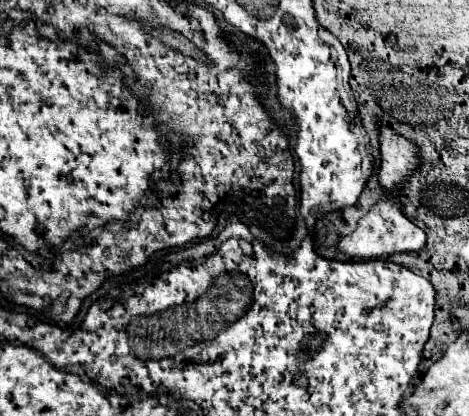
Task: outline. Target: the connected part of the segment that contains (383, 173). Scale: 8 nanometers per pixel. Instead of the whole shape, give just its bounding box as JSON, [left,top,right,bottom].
[380,126,418,190]

